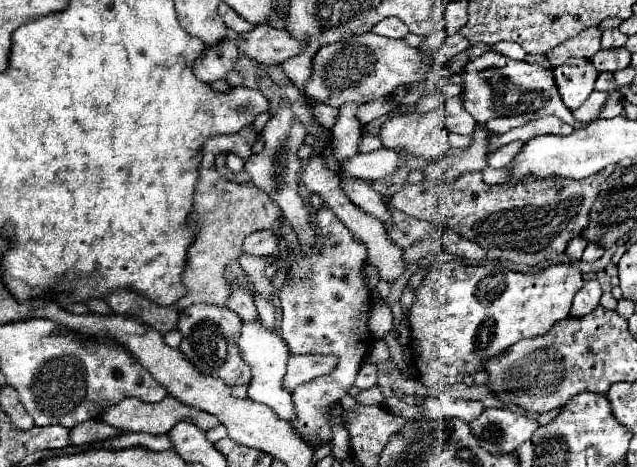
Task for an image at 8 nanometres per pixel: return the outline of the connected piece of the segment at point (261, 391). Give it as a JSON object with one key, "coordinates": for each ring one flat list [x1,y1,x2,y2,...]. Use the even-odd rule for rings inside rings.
{"coordinates":[[257,320,255,324,243,324,241,328,241,338,239,338,239,352,243,360,251,366,253,370,253,380,248,385,248,398,269,406,281,420,293,424,295,422,295,410,291,402,291,392,285,390,283,386,283,376,285,376,285,366,289,358,289,348,287,344,275,334,263,328,263,324]]}

